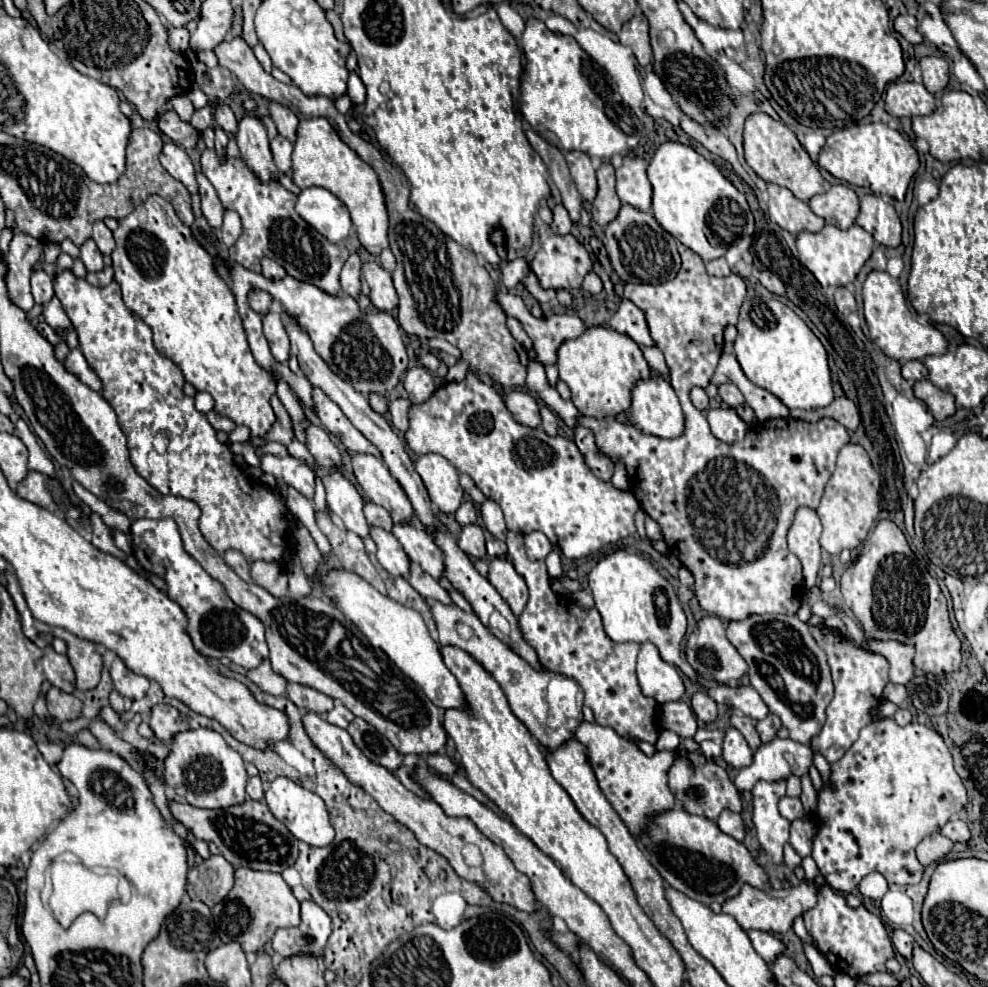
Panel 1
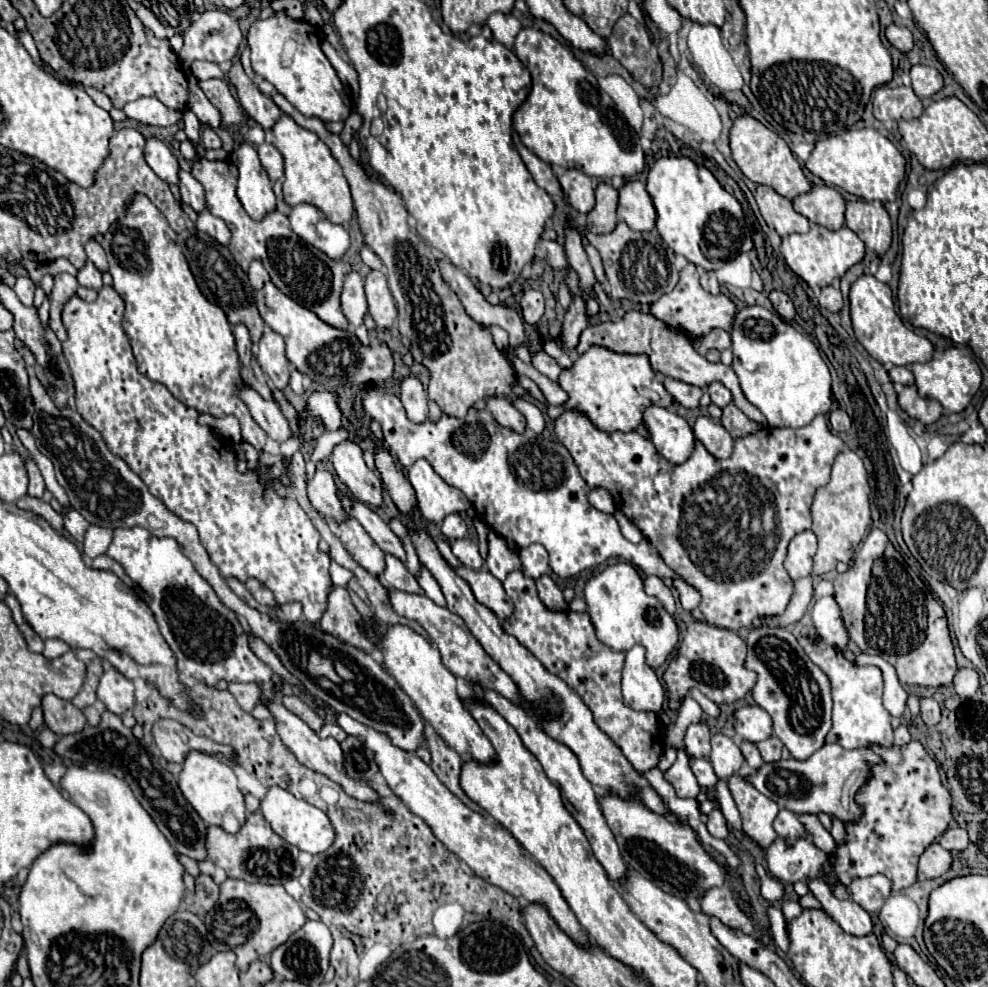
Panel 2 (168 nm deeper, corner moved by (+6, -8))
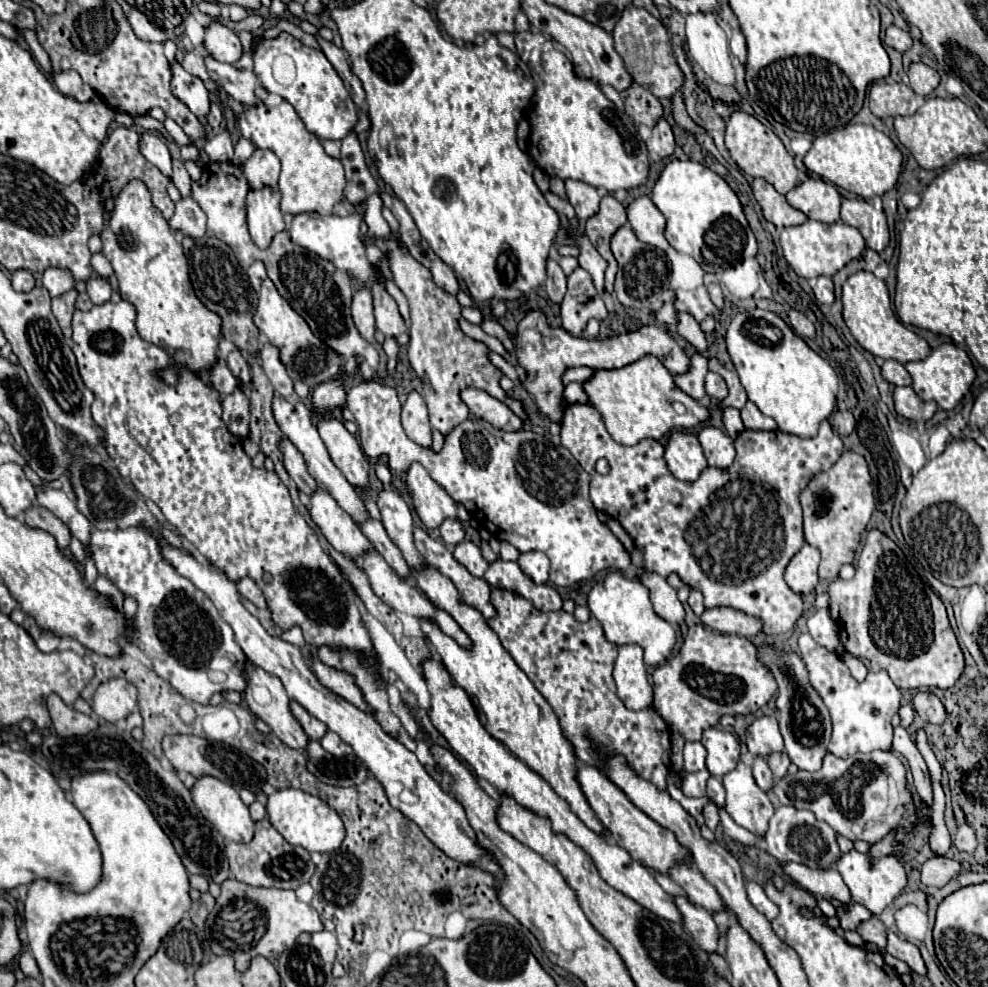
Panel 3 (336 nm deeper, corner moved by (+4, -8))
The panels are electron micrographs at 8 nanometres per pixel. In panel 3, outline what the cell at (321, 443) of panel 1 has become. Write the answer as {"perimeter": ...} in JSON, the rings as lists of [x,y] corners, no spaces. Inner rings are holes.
{"perimeter":[[[216,360],[214,366],[208,370],[208,378],[214,390],[218,390],[222,396],[228,396],[236,390],[236,378],[234,374],[228,370],[224,360]]]}

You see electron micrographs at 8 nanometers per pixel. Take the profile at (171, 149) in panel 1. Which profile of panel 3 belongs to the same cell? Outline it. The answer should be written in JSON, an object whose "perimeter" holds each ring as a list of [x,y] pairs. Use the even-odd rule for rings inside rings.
{"perimeter":[[[142,132],[140,134],[140,152],[162,174],[172,176],[172,158],[170,158],[168,146],[166,146],[166,140],[162,136],[152,134],[152,132]]]}

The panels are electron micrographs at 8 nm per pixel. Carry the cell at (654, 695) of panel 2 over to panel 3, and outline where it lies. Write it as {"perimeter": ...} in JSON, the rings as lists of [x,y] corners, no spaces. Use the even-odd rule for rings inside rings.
{"perimeter":[[[626,644],[618,648],[614,662],[616,694],[630,710],[642,710],[652,704],[652,686],[646,678],[646,666],[642,662],[642,648]]]}

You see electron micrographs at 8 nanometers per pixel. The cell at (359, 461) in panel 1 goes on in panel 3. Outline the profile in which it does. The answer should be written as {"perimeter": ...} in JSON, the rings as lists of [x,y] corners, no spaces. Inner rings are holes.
{"perimeter":[[[332,414],[318,418],[316,426],[332,462],[346,476],[346,480],[358,488],[368,486],[368,462],[354,434],[350,434]]]}

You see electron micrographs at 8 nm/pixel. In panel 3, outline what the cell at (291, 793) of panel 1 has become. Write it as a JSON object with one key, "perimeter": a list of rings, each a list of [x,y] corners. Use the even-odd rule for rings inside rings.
{"perimeter":[[[284,788],[284,790],[276,790],[274,794],[268,796],[266,802],[266,810],[268,810],[268,818],[270,824],[294,846],[302,846],[308,852],[332,852],[336,850],[344,836],[344,824],[342,818],[336,814],[334,808],[330,808],[324,800],[320,800],[318,796],[306,794],[302,790],[294,790],[294,788]]]}

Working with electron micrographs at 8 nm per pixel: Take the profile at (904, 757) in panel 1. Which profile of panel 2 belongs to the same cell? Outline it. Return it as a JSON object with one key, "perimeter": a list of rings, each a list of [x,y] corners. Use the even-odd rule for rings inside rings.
{"perimeter":[[[910,740],[904,746],[894,744],[892,748],[880,748],[880,744],[872,744],[870,748],[880,756],[882,762],[872,764],[872,772],[868,774],[864,788],[856,792],[856,804],[864,808],[864,816],[860,816],[856,824],[844,824],[846,838],[844,842],[836,842],[836,852],[828,856],[828,872],[832,872],[832,876],[828,876],[824,882],[832,886],[832,880],[836,880],[836,884],[840,882],[848,886],[854,878],[882,874],[892,880],[892,890],[900,892],[916,882],[916,864],[924,848],[936,842],[936,838],[950,826],[952,796],[940,778],[940,764],[918,740]]]}

